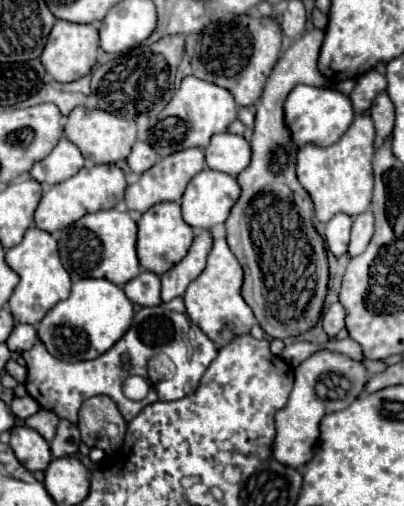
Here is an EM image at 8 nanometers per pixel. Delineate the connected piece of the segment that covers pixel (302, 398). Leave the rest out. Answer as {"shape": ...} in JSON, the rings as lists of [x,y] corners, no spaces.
{"shape":[[[321,350],[301,362],[295,368],[295,386],[289,396],[289,402],[283,410],[275,414],[275,446],[273,454],[277,462],[283,466],[301,468],[313,458],[313,450],[319,438],[319,422],[325,414],[347,408],[365,388],[367,372],[361,362],[351,360],[343,354],[333,354]]]}

